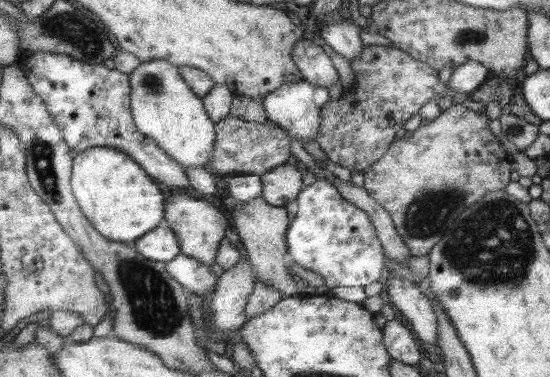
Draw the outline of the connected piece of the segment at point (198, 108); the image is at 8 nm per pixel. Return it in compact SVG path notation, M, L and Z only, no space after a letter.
M155 59L141 62L130 75L131 111L135 126L143 135L155 141L172 159L184 167L200 166L209 171L211 155L216 145L216 123L207 114L203 98L187 83L182 72L175 64L166 60Z

